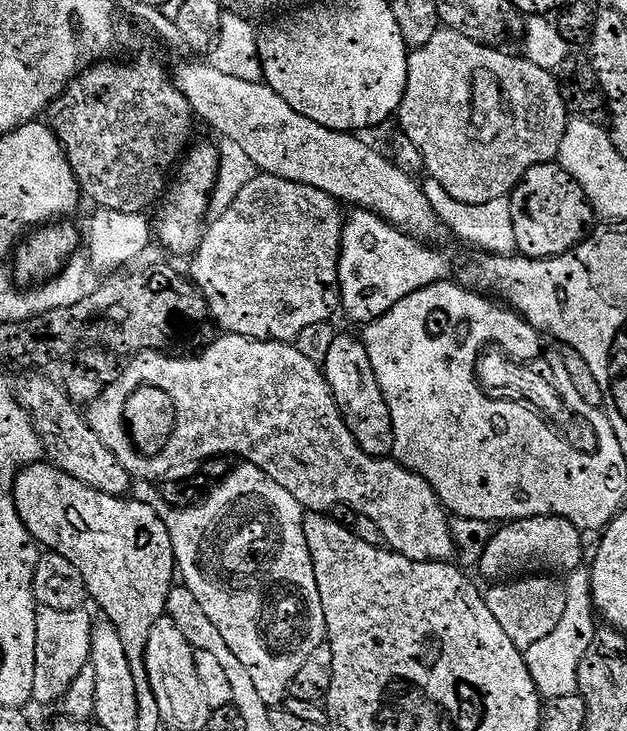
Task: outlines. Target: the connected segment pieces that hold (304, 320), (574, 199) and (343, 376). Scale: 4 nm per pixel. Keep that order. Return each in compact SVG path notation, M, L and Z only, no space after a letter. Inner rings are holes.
M257 174L252 179L250 186L246 190L242 190L242 194L234 200L234 206L230 206L230 210L226 210L226 214L215 217L207 225L204 241L200 244L199 251L195 253L194 259L191 261L193 264L190 279L204 293L211 319L219 327L221 324L224 327L221 329L225 333L234 336L245 336L251 340L279 340L281 342L299 341L300 335L310 326L331 321L333 319L331 317L332 311L335 308L337 311L342 304L340 299L340 254L345 236L346 216L345 213L340 213L340 208L341 205L333 196L314 186L290 182L286 178L278 178L277 176Z
M559 163L539 164L524 175L522 182L512 191L512 217L516 252L535 260L545 260L576 251L593 231L594 209L586 198L582 186L570 178Z
M337 335L330 348L328 361L322 365L322 371L328 378L328 384L338 402L340 413L350 426L354 438L362 446L362 450L371 456L391 457L396 451L392 415L382 394L382 386L374 374L374 366L370 362L370 354L363 339L356 337L355 340L352 336Z

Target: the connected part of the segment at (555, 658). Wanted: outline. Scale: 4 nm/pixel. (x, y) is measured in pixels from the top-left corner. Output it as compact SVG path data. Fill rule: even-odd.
M577 570L567 577L566 614L562 614L562 622L554 630L554 634L546 634L542 642L536 642L526 650L529 670L537 684L543 699L555 702L567 696L577 695L580 691L580 664L584 655L590 650L598 631L597 613L592 600L592 577L587 571Z

